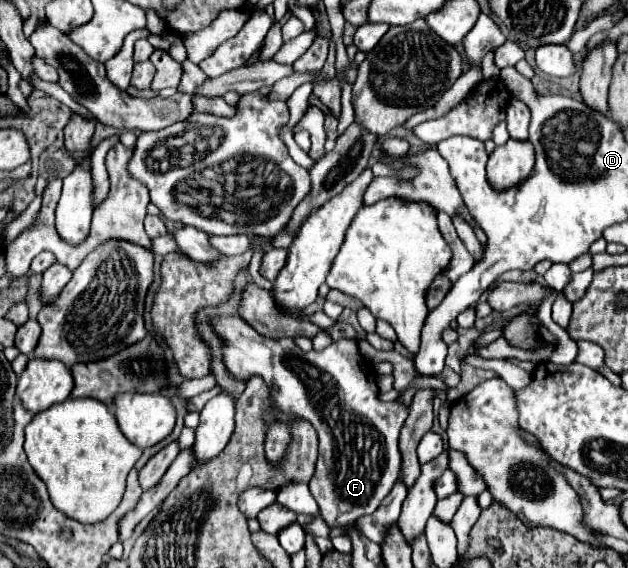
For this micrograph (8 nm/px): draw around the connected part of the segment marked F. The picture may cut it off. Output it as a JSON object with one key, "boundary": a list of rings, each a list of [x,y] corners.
{"boundary":[[[217,317],[213,319],[217,333],[225,339],[223,361],[227,369],[237,379],[249,379],[251,375],[259,375],[271,387],[271,395],[275,397],[275,405],[285,413],[295,413],[315,427],[319,435],[319,459],[315,467],[315,475],[311,477],[311,493],[319,503],[321,517],[331,525],[353,523],[361,515],[373,513],[383,497],[391,491],[393,483],[401,473],[401,453],[399,453],[399,431],[403,421],[407,419],[407,407],[399,407],[395,401],[381,401],[379,387],[375,385],[373,365],[359,353],[357,341],[339,339],[333,341],[323,351],[303,353],[293,339],[269,339],[259,335],[251,325],[247,325],[241,317]]]}

